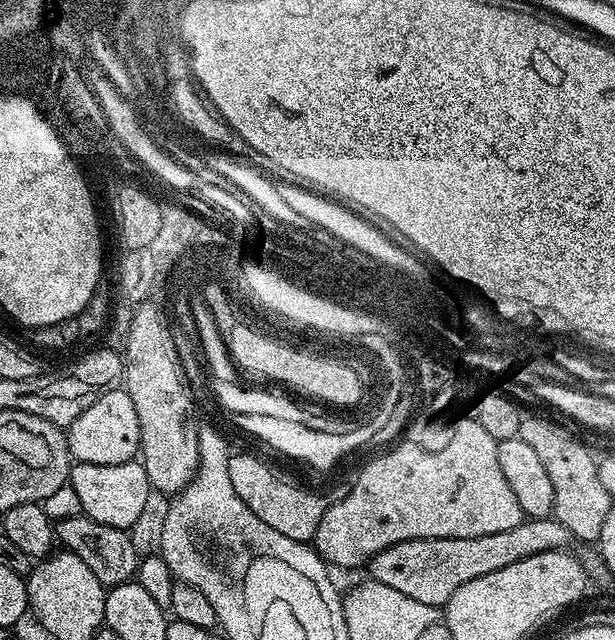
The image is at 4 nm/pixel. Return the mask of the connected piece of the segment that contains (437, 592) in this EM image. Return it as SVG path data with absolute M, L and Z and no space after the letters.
M522 518L519 526L511 530L499 530L499 534L479 534L479 538L419 538L404 540L395 546L387 546L375 554L367 565L368 575L391 590L400 590L415 602L427 602L427 606L440 609L449 603L451 594L483 574L503 570L523 558L535 554L555 552L570 547L571 537L567 526L555 518Z

